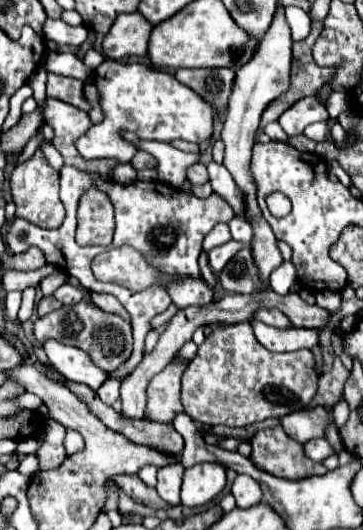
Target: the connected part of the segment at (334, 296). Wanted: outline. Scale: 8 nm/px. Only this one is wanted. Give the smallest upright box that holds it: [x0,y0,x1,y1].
[317,291,341,311]

